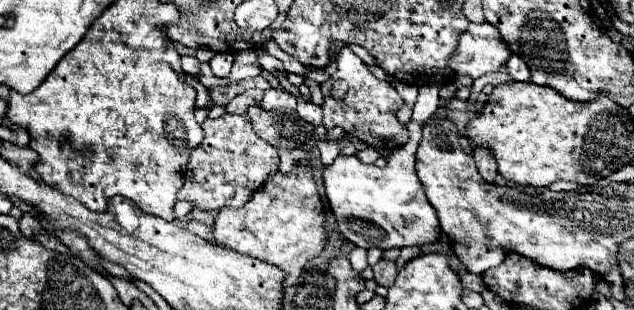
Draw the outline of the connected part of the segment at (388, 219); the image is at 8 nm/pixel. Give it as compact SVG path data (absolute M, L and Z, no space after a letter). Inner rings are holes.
M420 86L418 100L408 124L410 140L404 148L392 150L388 164L378 168L374 164L364 164L356 156L338 156L330 166L322 170L324 192L336 224L342 236L366 250L378 248L404 248L434 242L440 236L440 224L436 210L428 202L420 180L416 178L416 146L420 144L420 130L424 128L426 118L432 118L438 108L438 86Z

